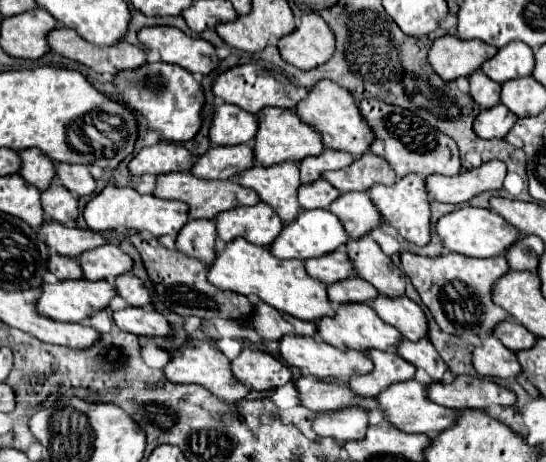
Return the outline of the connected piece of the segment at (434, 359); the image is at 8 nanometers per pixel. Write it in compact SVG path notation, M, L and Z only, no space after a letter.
M420 340L420 342L400 342L400 350L398 354L414 364L416 368L422 368L428 372L428 376L432 378L432 382L442 382L444 374L448 372L446 362L438 356L438 352L434 350L434 346L430 344L430 340Z

